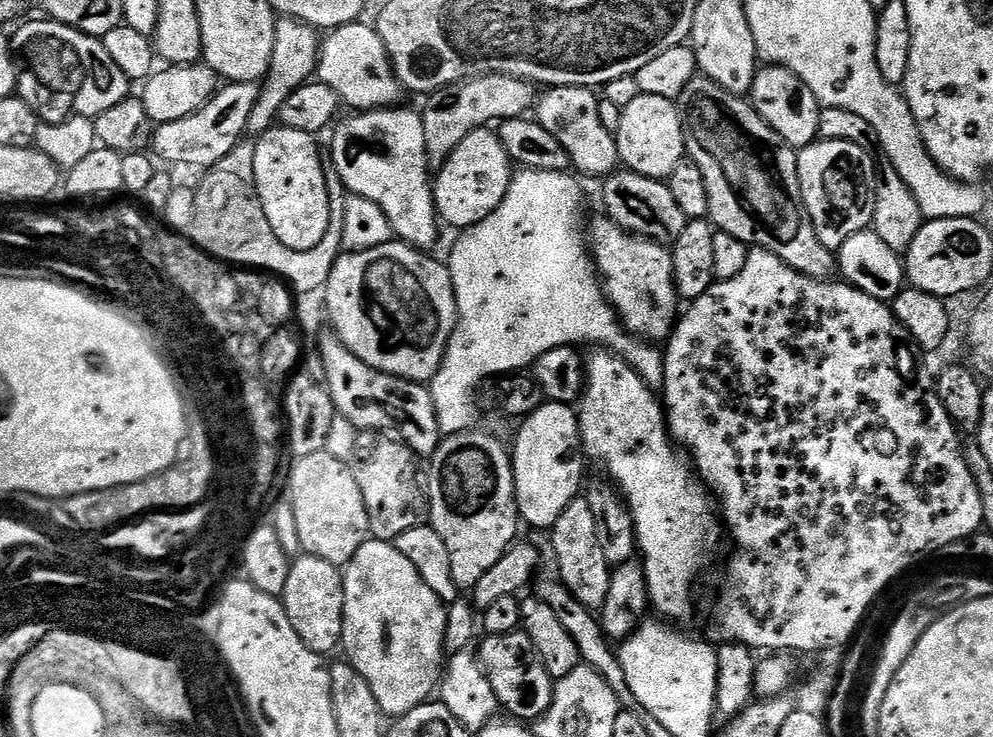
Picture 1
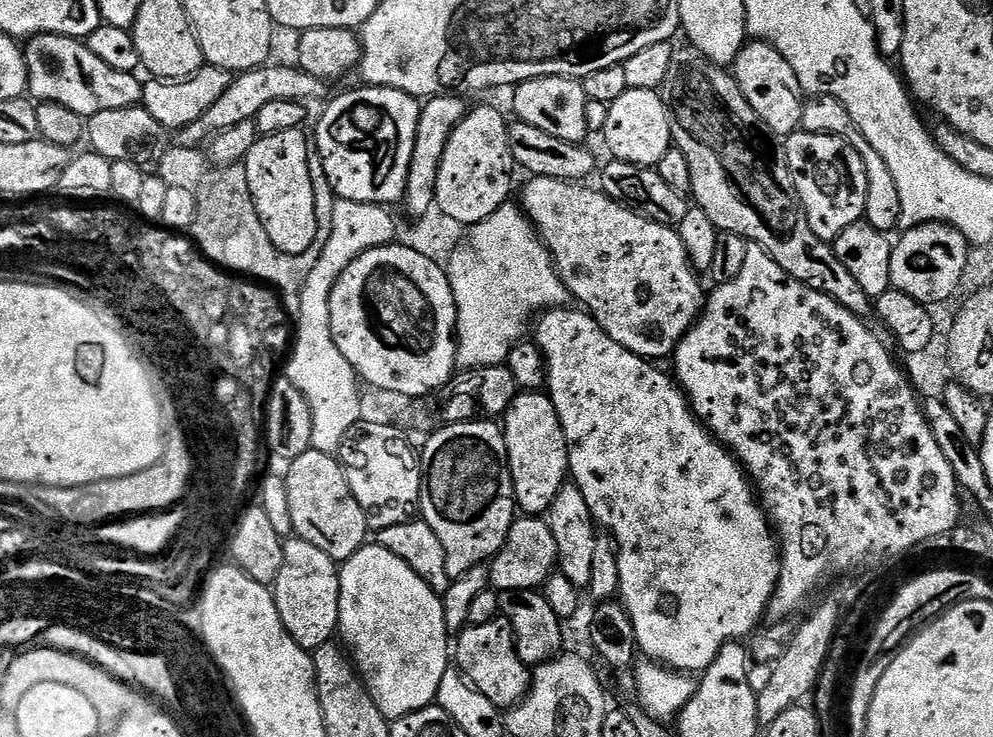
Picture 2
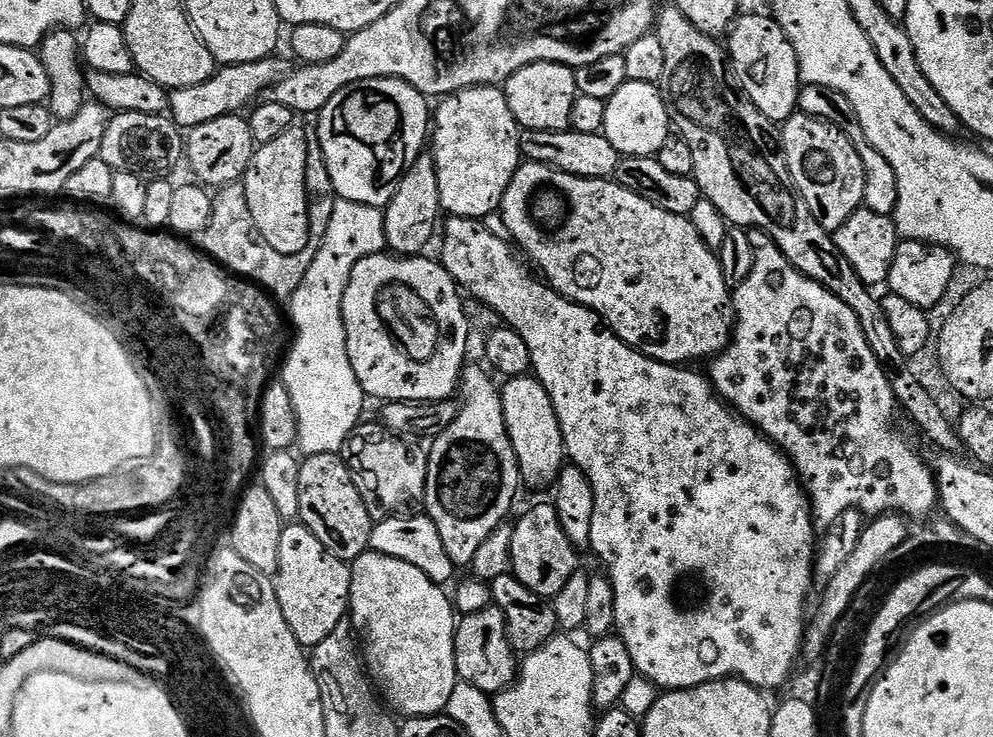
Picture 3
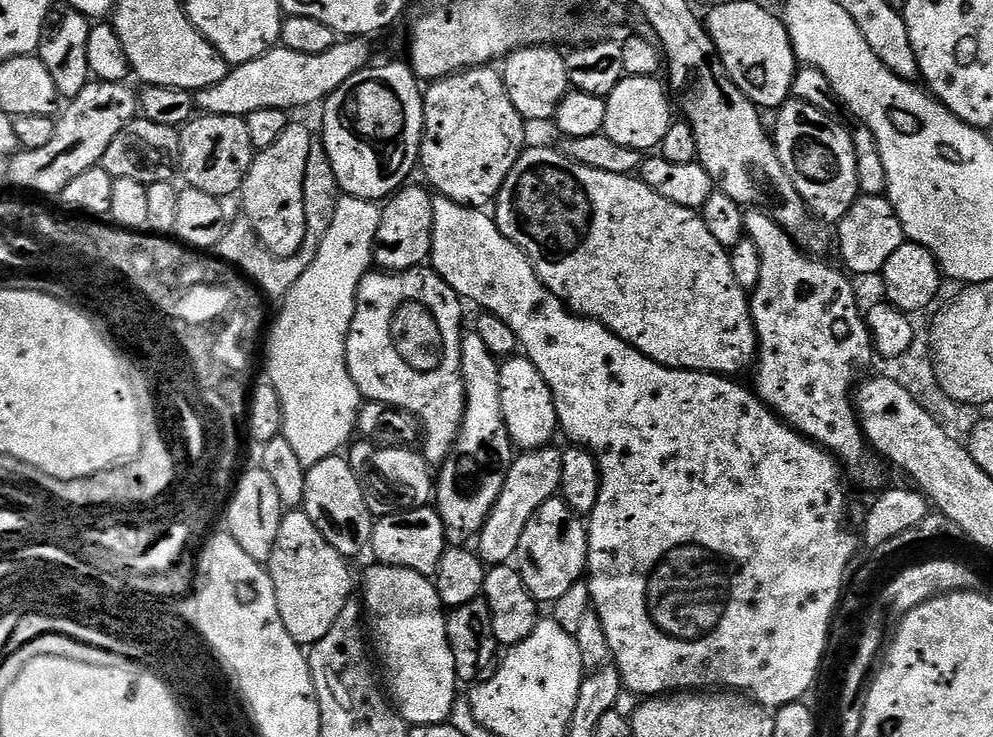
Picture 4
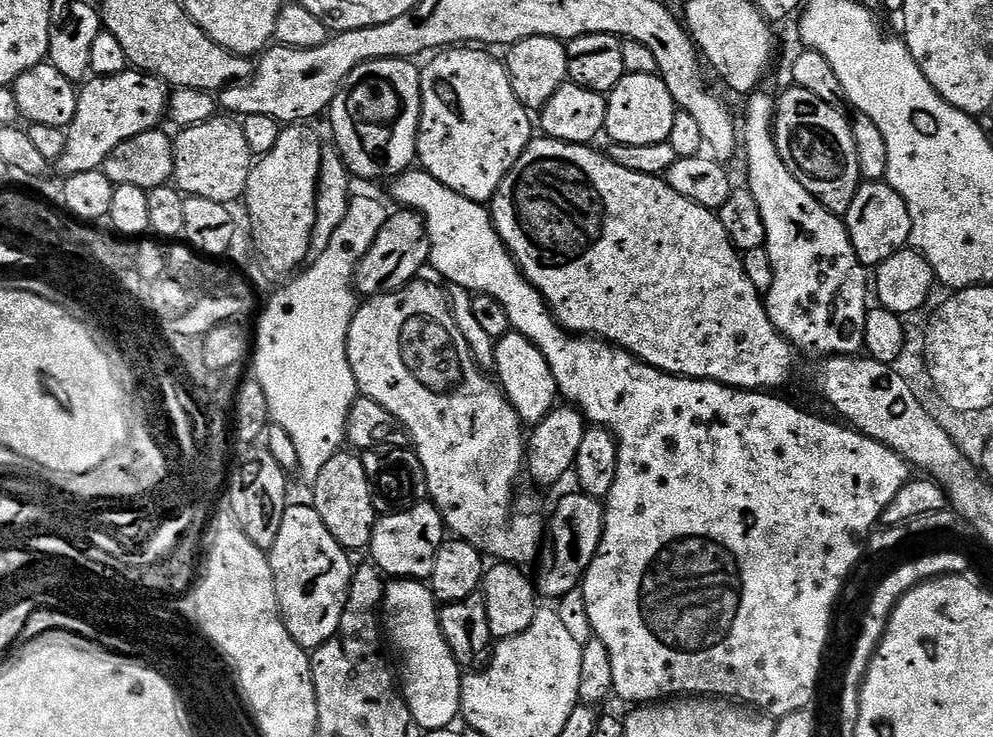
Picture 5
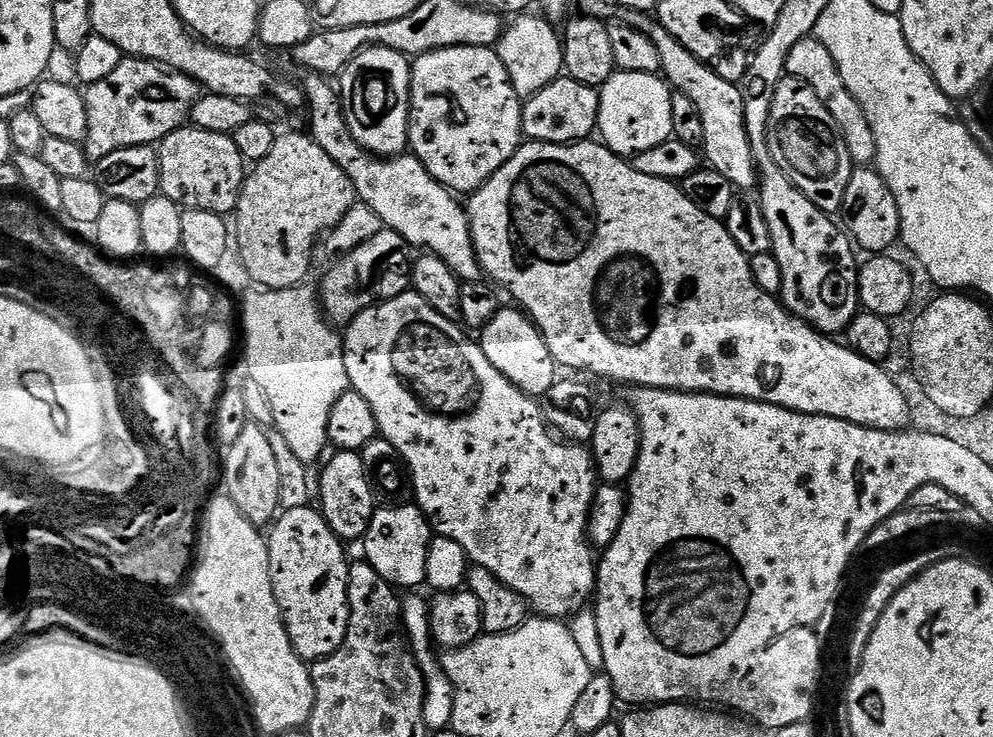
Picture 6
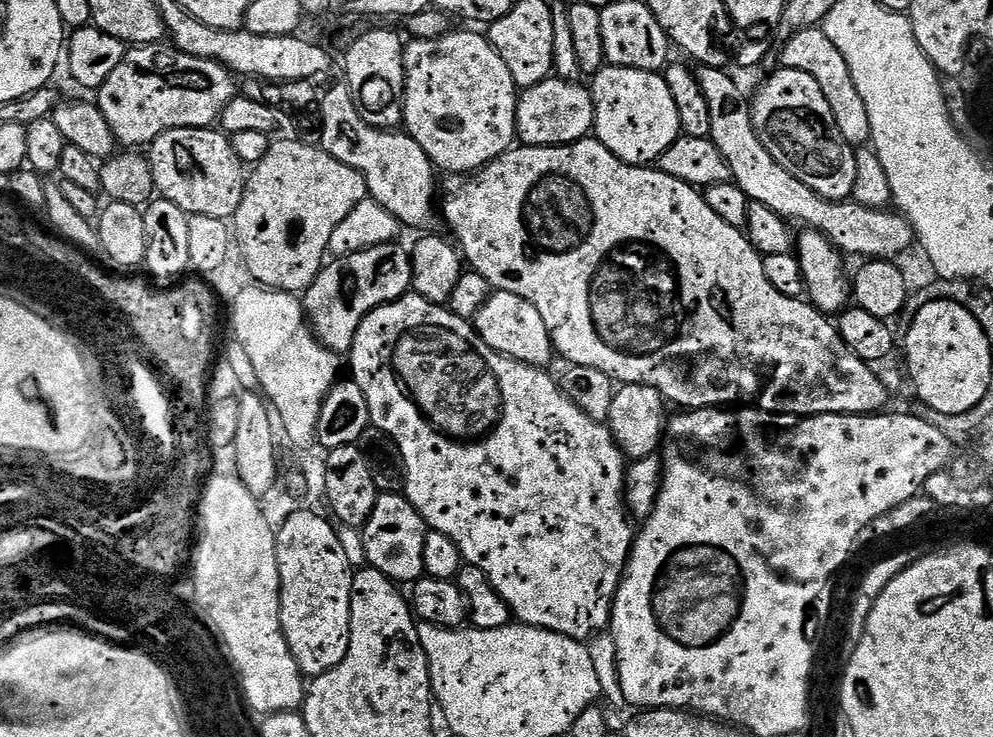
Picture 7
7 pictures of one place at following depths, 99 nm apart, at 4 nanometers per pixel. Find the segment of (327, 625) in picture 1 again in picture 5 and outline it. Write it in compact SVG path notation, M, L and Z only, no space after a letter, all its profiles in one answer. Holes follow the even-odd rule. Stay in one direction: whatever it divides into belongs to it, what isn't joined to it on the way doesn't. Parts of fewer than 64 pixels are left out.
M289 503L282 514L282 526L278 530L278 538L274 538L274 546L268 552L270 570L276 587L276 607L280 609L280 621L286 626L290 638L298 642L305 650L315 650L322 647L339 630L342 614L348 597L348 587L352 581L354 563L349 553L326 530L322 522L322 514L312 507L311 503Z

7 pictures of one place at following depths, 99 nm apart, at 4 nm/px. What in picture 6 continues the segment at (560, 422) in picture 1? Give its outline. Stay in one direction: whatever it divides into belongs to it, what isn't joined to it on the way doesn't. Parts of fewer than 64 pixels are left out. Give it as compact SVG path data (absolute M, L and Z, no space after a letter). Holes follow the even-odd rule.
M509 306L499 312L490 323L483 325L481 332L484 333L478 336L480 348L503 376L510 378L528 396L547 397L550 389L556 385L558 365L546 346L544 335L531 316Z

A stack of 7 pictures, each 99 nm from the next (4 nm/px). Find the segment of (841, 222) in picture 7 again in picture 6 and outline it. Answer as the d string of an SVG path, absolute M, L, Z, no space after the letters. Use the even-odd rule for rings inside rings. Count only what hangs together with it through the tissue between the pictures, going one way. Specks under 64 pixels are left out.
M659 22L647 25L646 31L658 46L658 54L662 54L664 59L664 79L676 92L686 94L686 98L690 98L690 102L698 106L698 114L702 114L702 131L706 134L702 145L703 159L714 170L718 170L718 174L726 174L726 178L730 178L730 182L735 184L737 189L755 189L758 184L758 165L746 130L746 110L741 85L731 84L726 77L719 76L724 74L717 71L713 65L703 64Z

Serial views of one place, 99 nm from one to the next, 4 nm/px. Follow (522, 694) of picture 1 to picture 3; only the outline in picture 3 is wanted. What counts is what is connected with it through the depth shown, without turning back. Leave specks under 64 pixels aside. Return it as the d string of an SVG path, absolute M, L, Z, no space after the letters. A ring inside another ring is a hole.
M489 606L469 616L460 616L454 634L454 662L457 677L463 683L489 694L511 688L518 679L518 656L506 634L506 618L502 610Z

